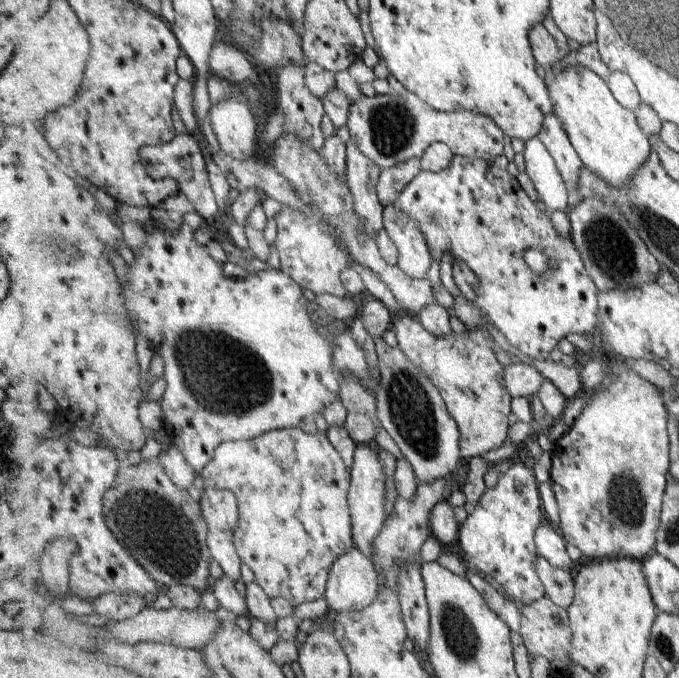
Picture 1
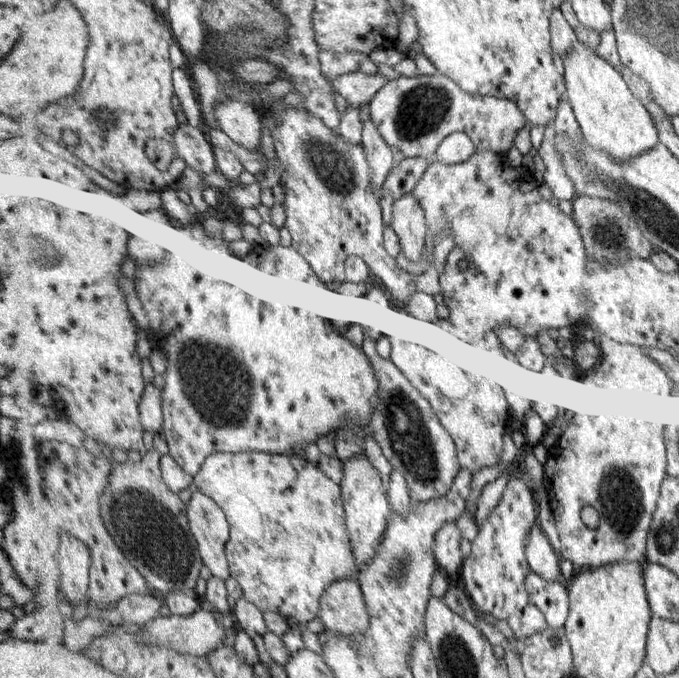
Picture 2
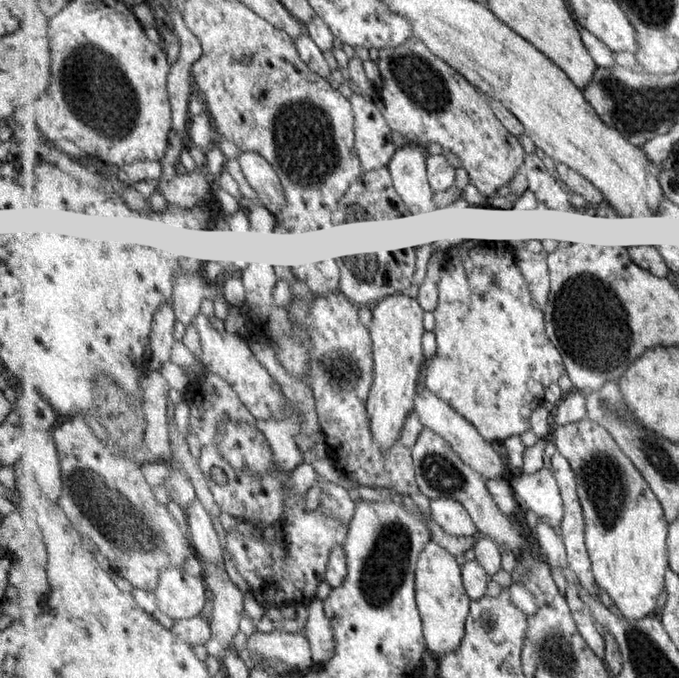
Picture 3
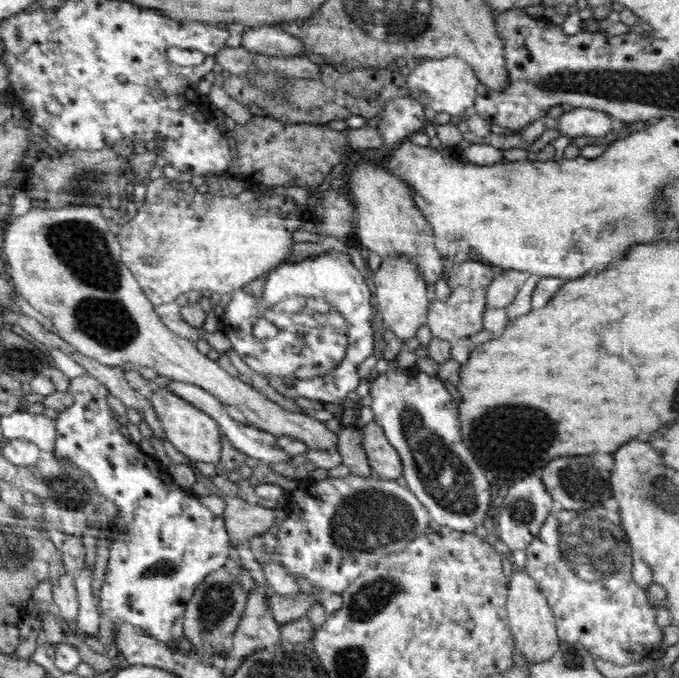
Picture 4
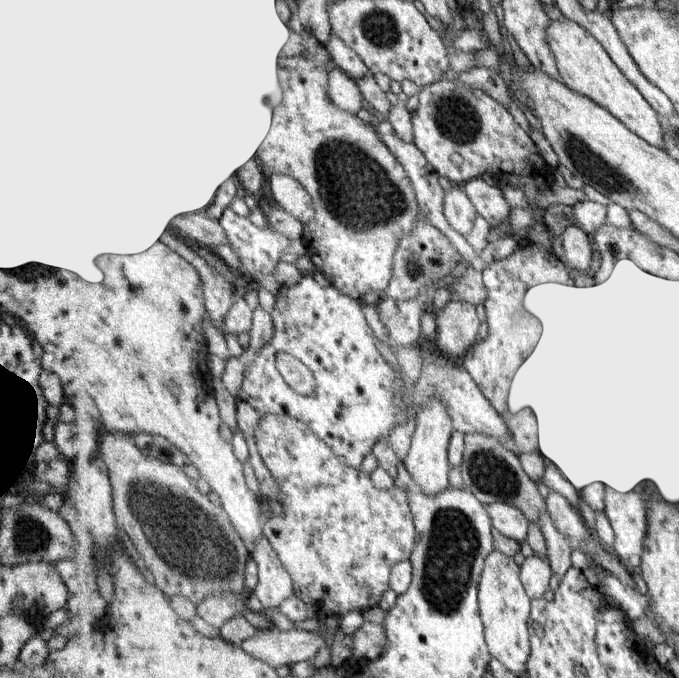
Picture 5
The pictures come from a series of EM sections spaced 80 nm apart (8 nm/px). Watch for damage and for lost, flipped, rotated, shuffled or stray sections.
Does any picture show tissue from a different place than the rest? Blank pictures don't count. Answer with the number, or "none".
4

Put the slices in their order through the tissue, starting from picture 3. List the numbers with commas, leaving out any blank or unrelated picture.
3, 5, 2, 1

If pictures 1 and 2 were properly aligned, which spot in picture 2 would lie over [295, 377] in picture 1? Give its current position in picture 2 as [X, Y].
[286, 394]

